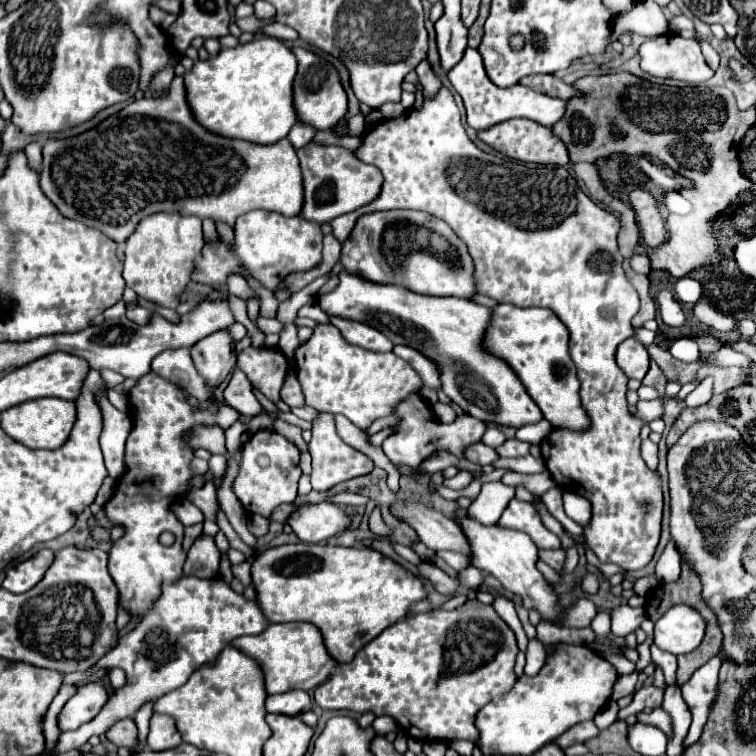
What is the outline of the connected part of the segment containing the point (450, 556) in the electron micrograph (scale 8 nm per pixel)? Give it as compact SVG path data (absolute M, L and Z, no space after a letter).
M441 551L436 553L437 556L442 558L455 572L462 570L470 565L470 560L462 554L457 554L451 551Z

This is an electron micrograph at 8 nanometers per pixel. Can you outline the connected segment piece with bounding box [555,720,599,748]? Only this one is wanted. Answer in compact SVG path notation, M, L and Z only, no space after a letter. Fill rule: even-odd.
M587 720L587 722L581 722L581 724L569 728L567 732L563 732L563 734L555 740L555 744L557 744L559 748L567 748L567 746L571 746L571 744L575 744L575 742L585 742L585 740L597 736L597 734L599 734L599 728L593 724L593 720Z

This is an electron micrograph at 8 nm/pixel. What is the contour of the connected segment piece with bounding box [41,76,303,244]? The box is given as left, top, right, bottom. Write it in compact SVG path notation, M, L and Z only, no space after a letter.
M175 76L169 94L153 98L145 96L127 104L121 114L109 116L95 128L43 144L41 190L59 208L59 212L85 226L97 228L115 242L123 244L135 232L137 224L155 212L177 212L183 216L211 218L235 228L235 220L249 210L273 210L287 216L297 216L303 202L301 168L295 148L287 138L273 146L255 146L251 142L237 142L217 138L205 128L197 126L185 100L183 78Z

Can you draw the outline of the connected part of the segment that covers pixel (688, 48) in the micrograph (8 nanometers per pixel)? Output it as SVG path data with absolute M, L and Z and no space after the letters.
M667 32L657 38L649 38L639 48L641 54L641 68L651 76L685 80L685 82L707 82L713 78L713 70L707 66L697 40L687 40L677 32Z

